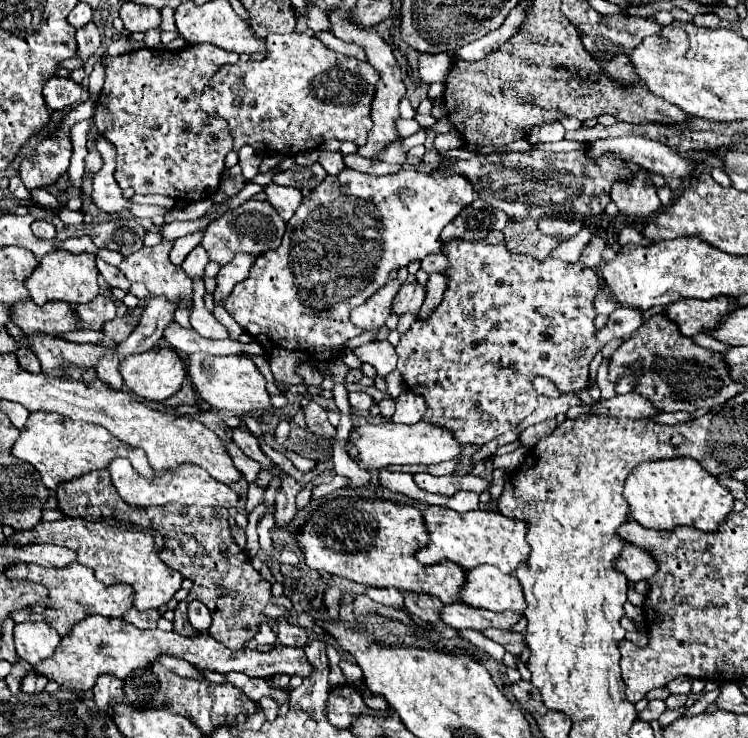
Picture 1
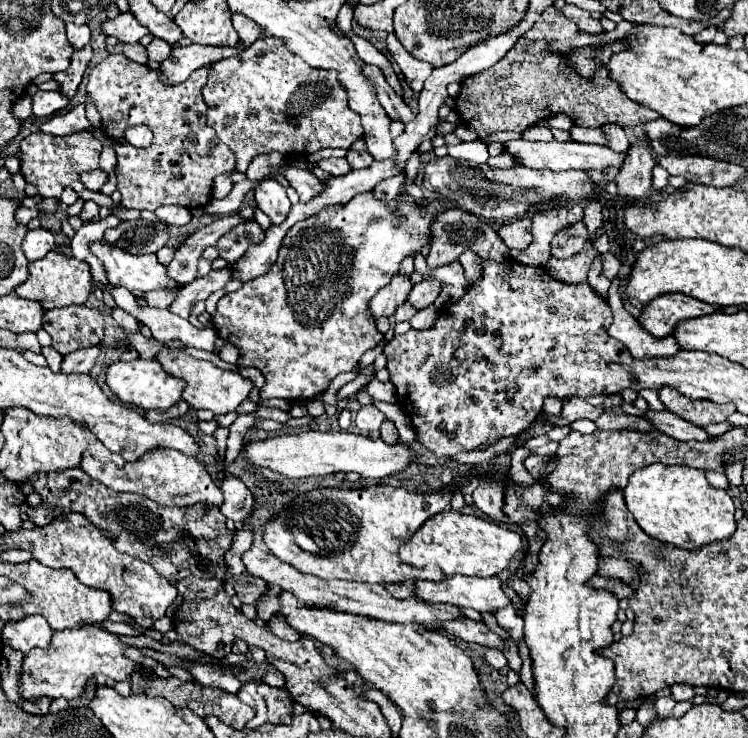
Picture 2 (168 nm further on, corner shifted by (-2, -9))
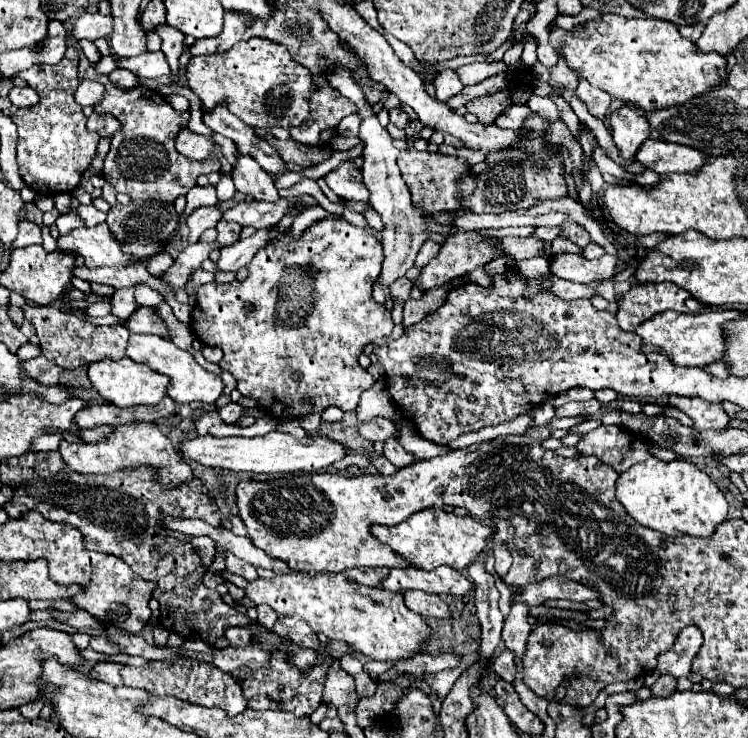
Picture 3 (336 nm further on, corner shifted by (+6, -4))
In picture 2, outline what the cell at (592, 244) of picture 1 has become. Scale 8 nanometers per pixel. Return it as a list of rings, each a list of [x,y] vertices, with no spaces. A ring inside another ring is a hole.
[[[606,252],[602,258],[604,258],[604,264],[602,264],[602,274],[604,274],[608,280],[614,280],[614,278],[618,276],[618,270],[620,270],[622,262],[620,262],[614,254],[610,254],[610,252]]]

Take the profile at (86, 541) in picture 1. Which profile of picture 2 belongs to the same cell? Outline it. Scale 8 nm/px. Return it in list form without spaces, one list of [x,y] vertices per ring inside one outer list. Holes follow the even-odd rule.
[[[62,514],[42,528],[36,526],[32,530],[6,532],[2,536],[2,548],[26,550],[44,566],[70,568],[82,584],[110,592],[112,610],[128,614],[142,628],[150,628],[158,618],[162,618],[166,608],[178,596],[178,590],[150,564],[116,552],[116,548],[112,548],[112,540],[108,540],[108,536],[98,528],[92,528],[88,518],[80,514]]]

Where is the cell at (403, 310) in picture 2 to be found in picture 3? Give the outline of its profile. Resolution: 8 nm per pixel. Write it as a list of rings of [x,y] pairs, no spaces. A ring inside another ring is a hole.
[[[400,277],[390,285],[390,297],[394,301],[410,301],[410,291],[412,291],[412,281],[408,277]]]

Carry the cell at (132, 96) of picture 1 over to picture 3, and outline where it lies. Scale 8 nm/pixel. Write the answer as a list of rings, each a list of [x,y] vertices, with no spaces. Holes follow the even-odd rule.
[[[92,63],[84,75],[86,79],[98,81],[106,87],[104,99],[94,105],[94,111],[100,115],[110,113],[122,123],[122,137],[112,137],[112,145],[102,169],[102,177],[116,189],[116,193],[124,193],[132,201],[140,203],[174,203],[176,197],[186,195],[192,187],[196,187],[198,175],[220,171],[218,159],[206,159],[200,163],[194,159],[184,159],[184,155],[176,151],[176,135],[184,129],[184,125],[188,125],[190,111],[172,109],[164,97],[142,85],[120,89],[110,81],[108,75],[98,73],[96,65],[98,63]]]

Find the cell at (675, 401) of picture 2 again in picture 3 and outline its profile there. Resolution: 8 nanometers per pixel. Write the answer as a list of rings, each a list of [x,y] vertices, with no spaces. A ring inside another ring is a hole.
[[[670,395],[668,405],[684,411],[700,431],[720,429],[720,427],[726,427],[730,421],[730,417],[726,415],[726,411],[722,407],[712,407],[704,399],[688,399],[688,397]]]

